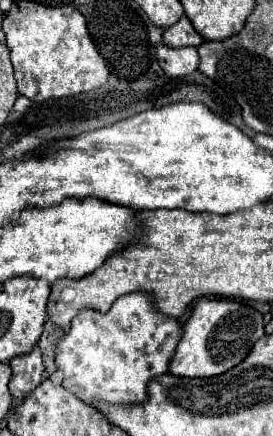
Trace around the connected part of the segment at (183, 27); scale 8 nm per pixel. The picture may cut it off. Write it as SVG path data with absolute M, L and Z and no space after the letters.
M183 16L177 24L167 28L163 32L163 44L179 48L179 46L199 46L203 44L203 38L195 32L193 24L189 22L187 16Z

